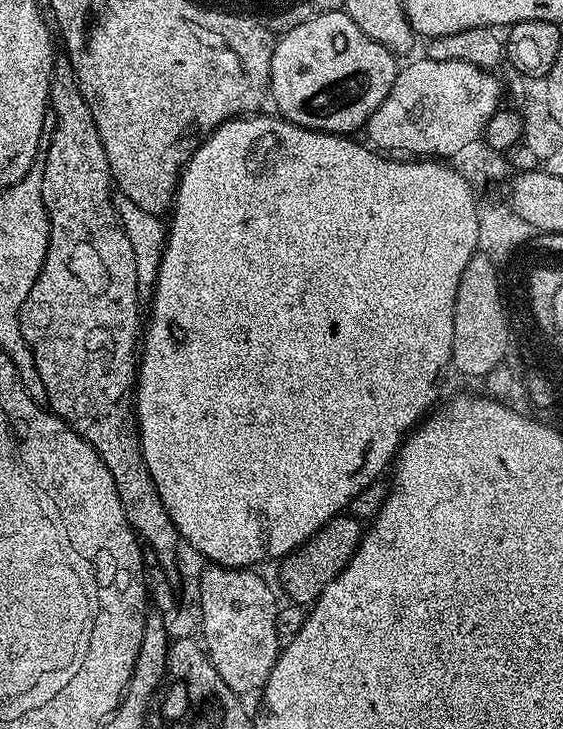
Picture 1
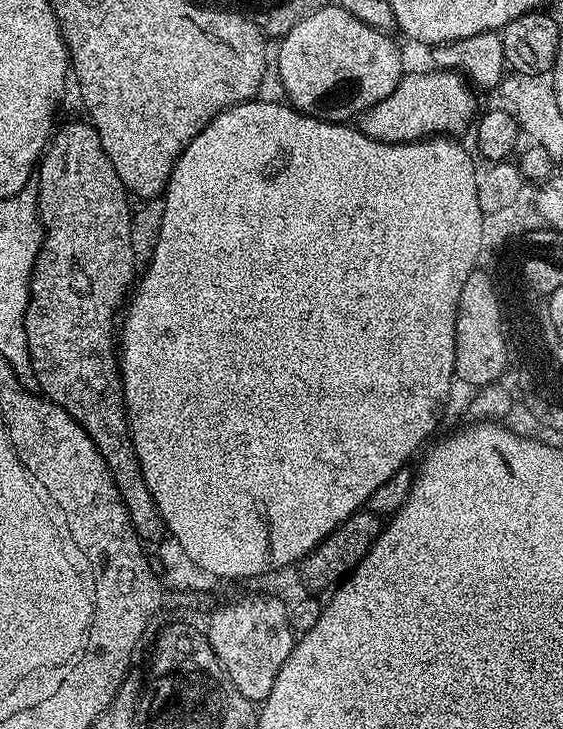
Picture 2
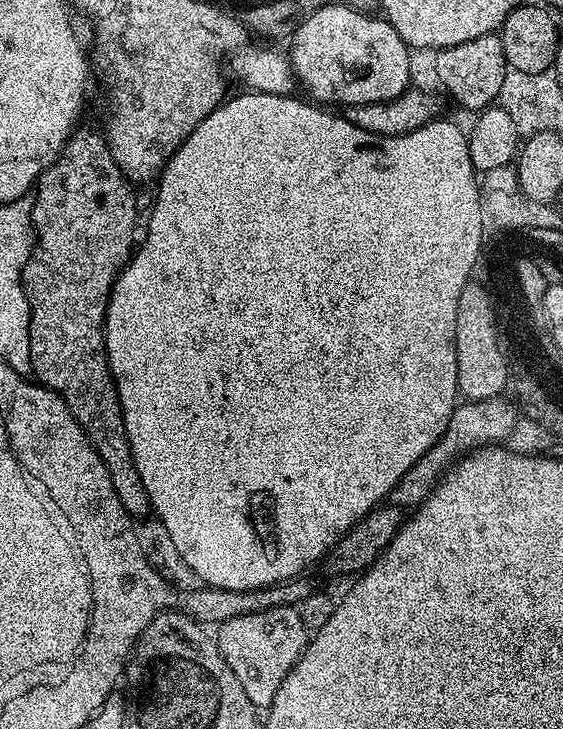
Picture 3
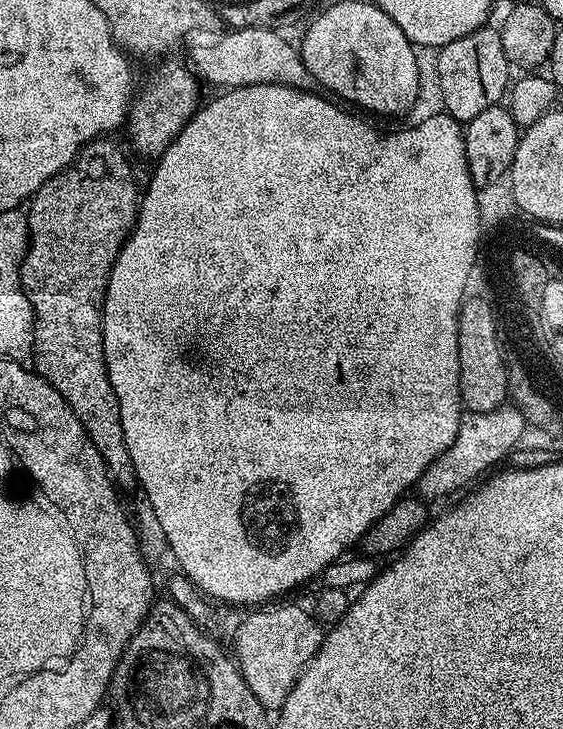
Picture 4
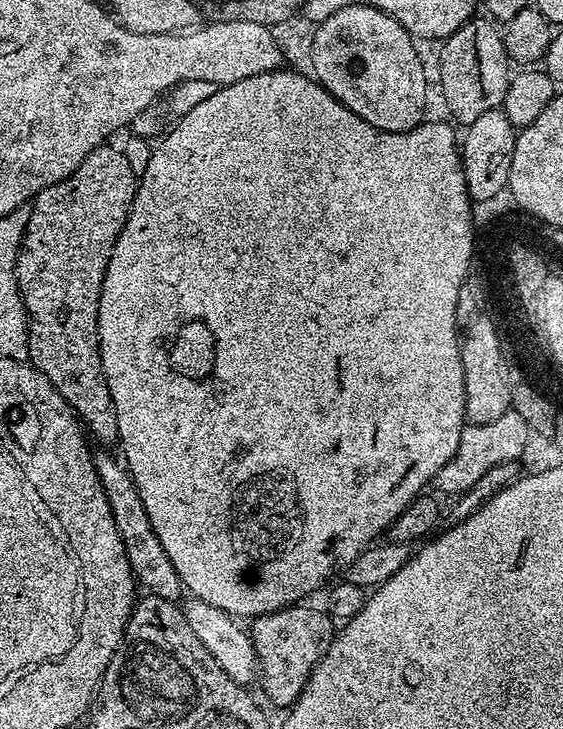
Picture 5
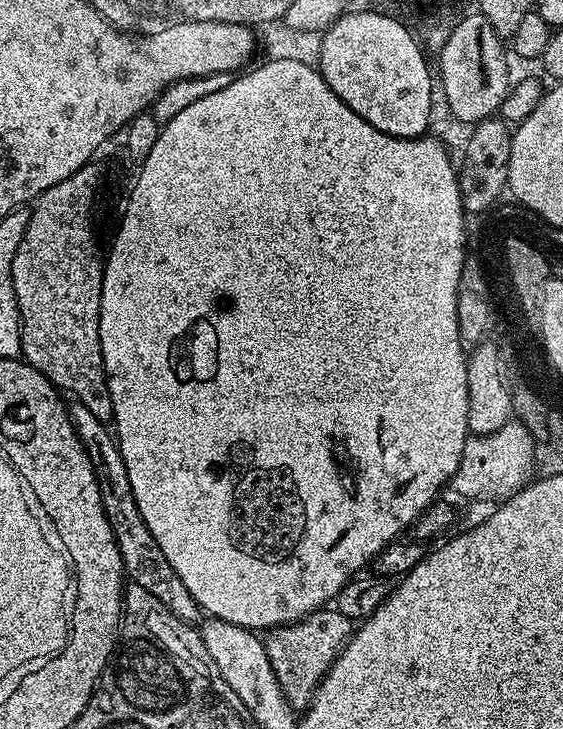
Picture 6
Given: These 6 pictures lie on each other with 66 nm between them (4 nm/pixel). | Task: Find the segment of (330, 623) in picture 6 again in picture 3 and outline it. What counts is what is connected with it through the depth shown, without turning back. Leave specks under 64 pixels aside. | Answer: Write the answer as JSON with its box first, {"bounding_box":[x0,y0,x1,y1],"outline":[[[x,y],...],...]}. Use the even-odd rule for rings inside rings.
{"bounding_box":[215,607,310,710],"outline":[[[295,607],[242,614],[219,625],[218,632],[220,636],[215,637],[215,642],[220,647],[222,658],[226,666],[234,670],[234,678],[238,678],[246,698],[250,698],[257,710],[267,710],[272,705],[278,686],[282,686],[282,678],[286,678],[300,661],[310,639],[310,630]]]}

